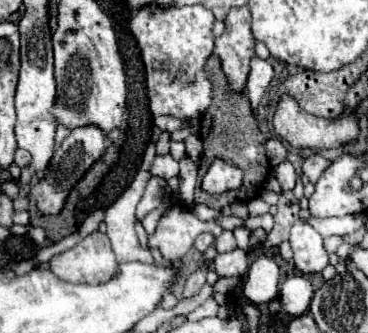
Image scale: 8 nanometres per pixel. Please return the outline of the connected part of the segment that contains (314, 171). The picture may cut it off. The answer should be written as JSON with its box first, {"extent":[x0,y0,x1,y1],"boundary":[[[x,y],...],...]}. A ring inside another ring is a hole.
{"extent":[302,153,330,183],"boundary":[[[314,153],[314,155],[310,155],[310,157],[304,161],[302,171],[304,171],[304,175],[310,179],[310,183],[316,183],[316,181],[320,179],[320,175],[328,169],[328,165],[330,165],[330,161],[326,161],[320,153]]]}

